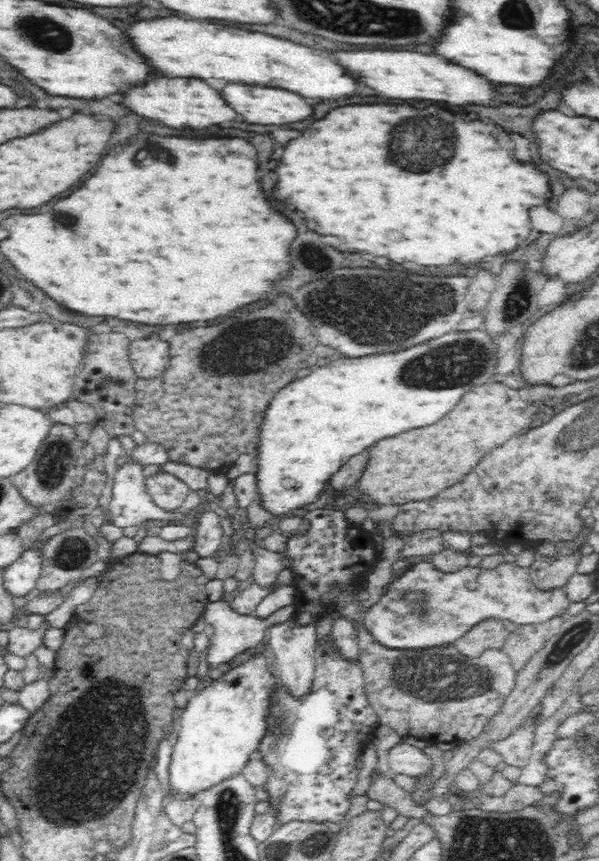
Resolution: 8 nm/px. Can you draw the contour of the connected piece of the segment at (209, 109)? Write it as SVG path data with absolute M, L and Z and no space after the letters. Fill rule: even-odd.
M156 78L150 82L138 82L136 86L128 90L128 96L124 100L126 110L138 112L138 116L148 120L160 120L162 124L170 128L204 128L216 122L224 122L226 118L232 120L236 114L228 112L220 96L200 80L168 80L168 78Z

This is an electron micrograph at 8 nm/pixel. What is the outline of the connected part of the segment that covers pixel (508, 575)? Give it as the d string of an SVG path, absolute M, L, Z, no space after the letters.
M428 562L416 564L389 584L389 590L364 614L363 626L368 634L386 648L392 650L419 649L452 644L475 622L484 617L500 617L518 625L542 624L552 618L568 615L572 600L565 585L540 590L532 582L528 568L515 563L504 563L485 570L479 567L466 567L456 574L440 574Z

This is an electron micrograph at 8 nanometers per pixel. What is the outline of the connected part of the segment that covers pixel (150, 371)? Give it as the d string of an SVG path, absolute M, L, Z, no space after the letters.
M158 336L139 338L129 343L129 359L136 374L142 378L156 378L172 363L172 348Z

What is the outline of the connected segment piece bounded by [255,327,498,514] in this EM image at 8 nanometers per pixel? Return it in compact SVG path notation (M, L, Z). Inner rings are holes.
M483 327L471 331L450 331L400 352L328 362L322 368L314 368L306 378L288 384L276 394L272 406L265 411L267 421L260 434L262 450L257 456L258 471L255 474L259 479L262 504L274 514L286 514L294 508L325 503L322 495L325 483L350 456L362 452L382 438L440 422L474 386L494 382L498 372L497 340L498 336L488 333Z

